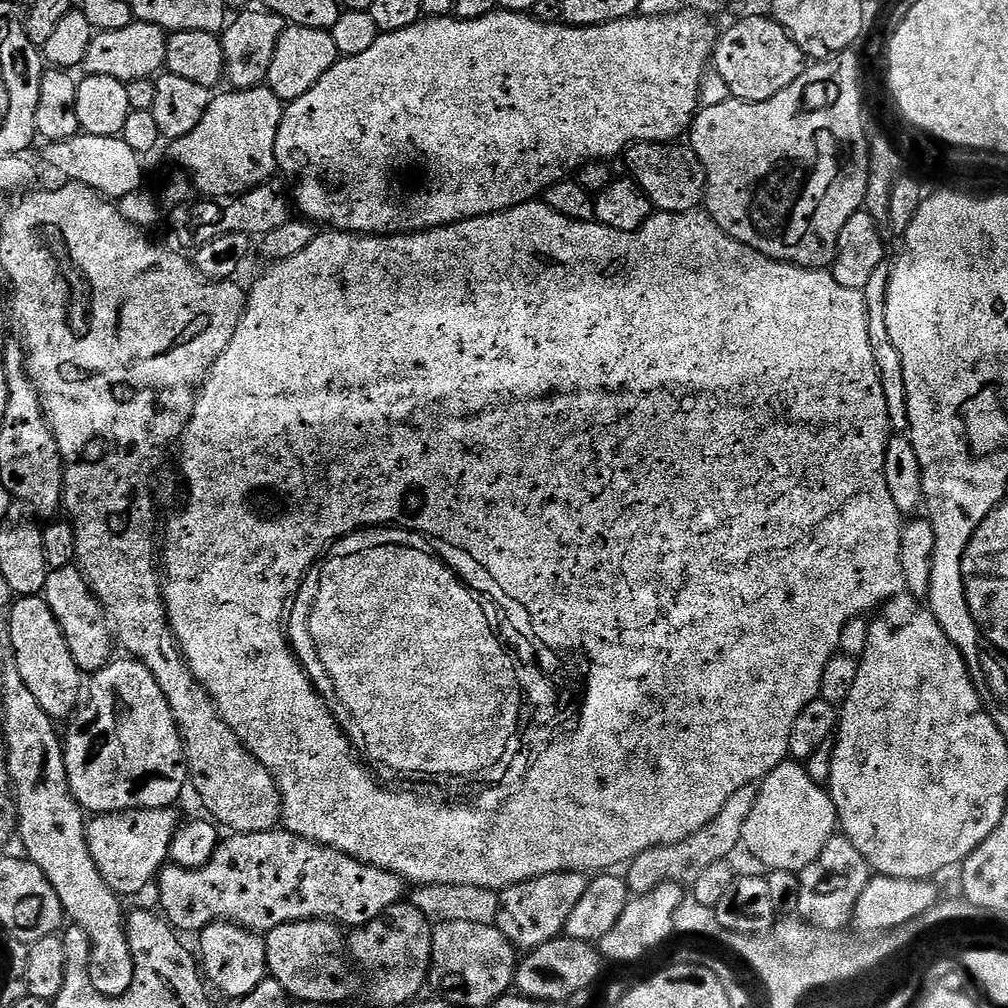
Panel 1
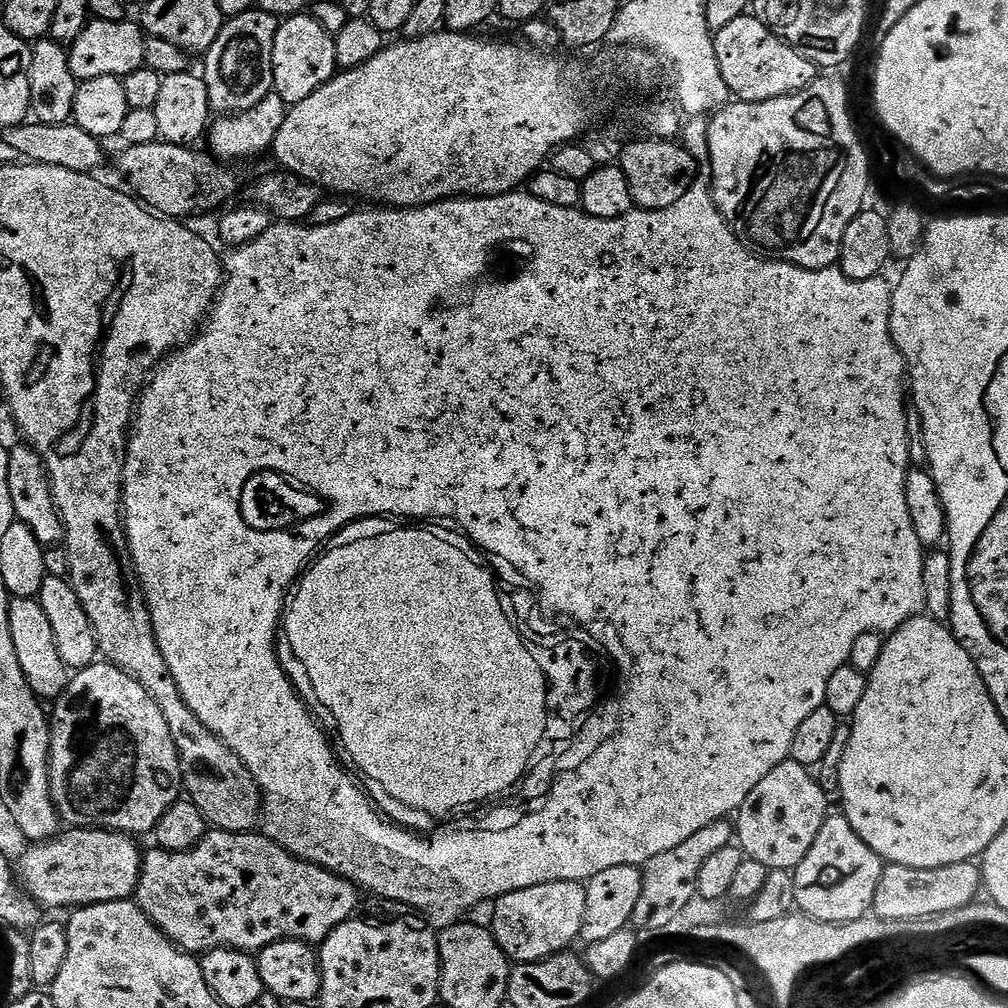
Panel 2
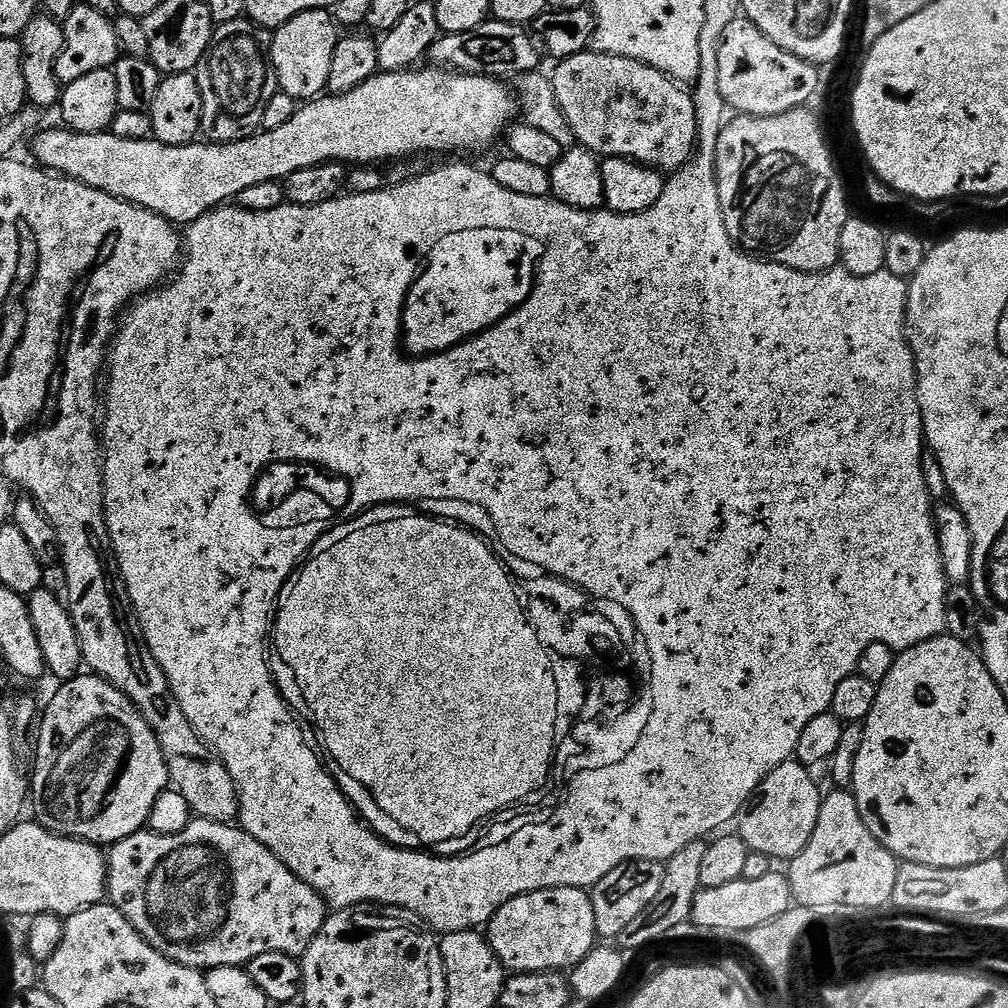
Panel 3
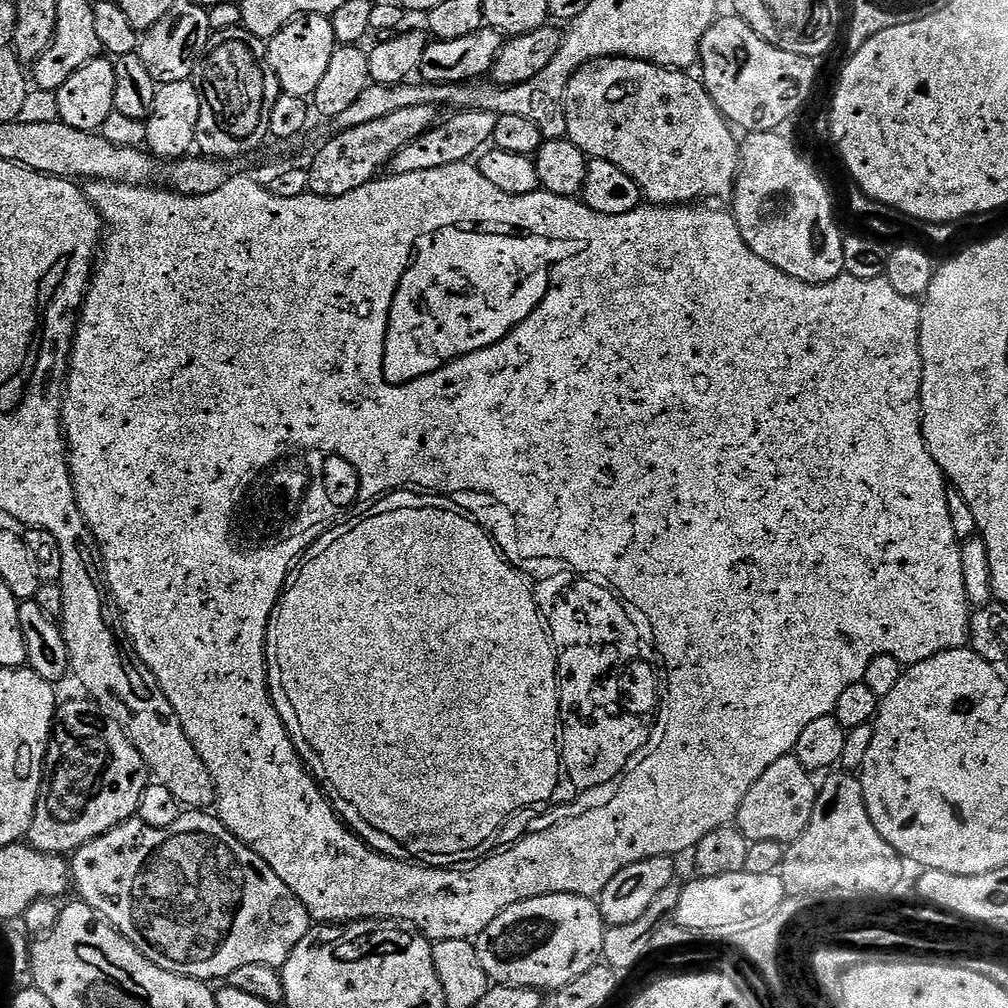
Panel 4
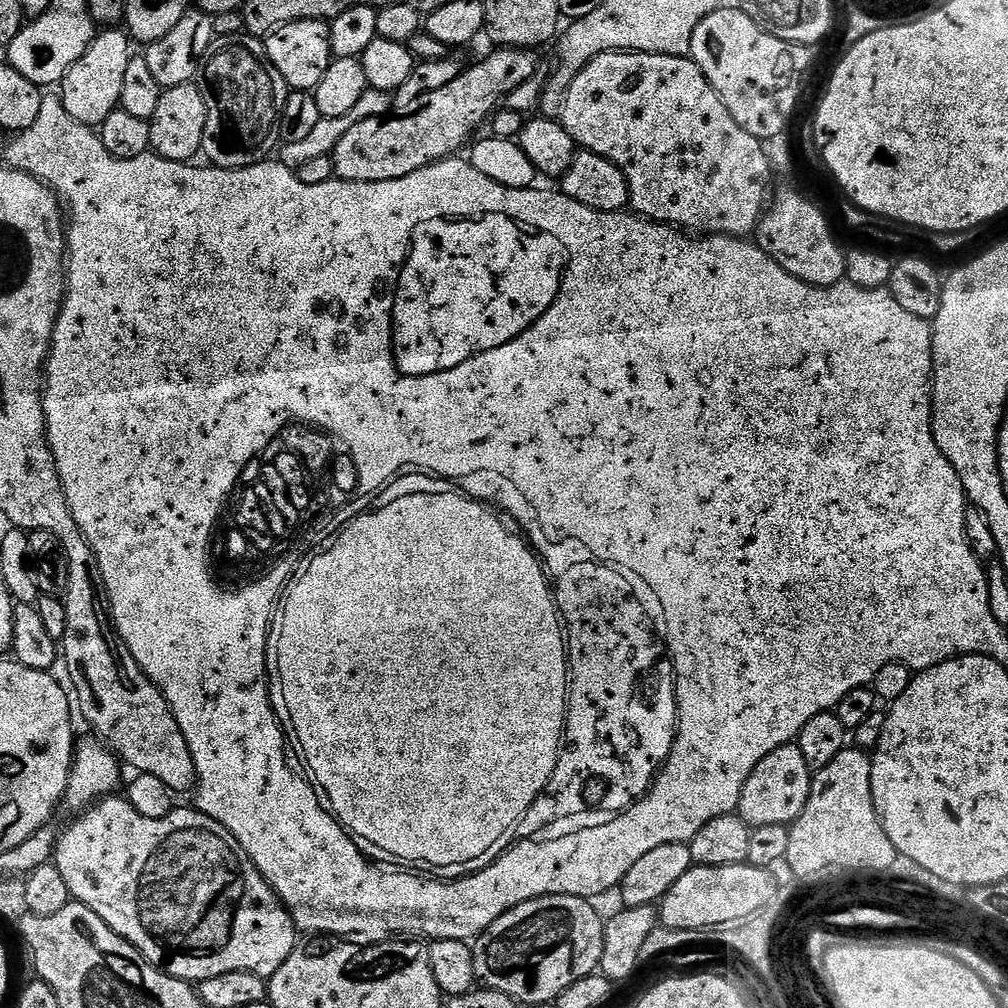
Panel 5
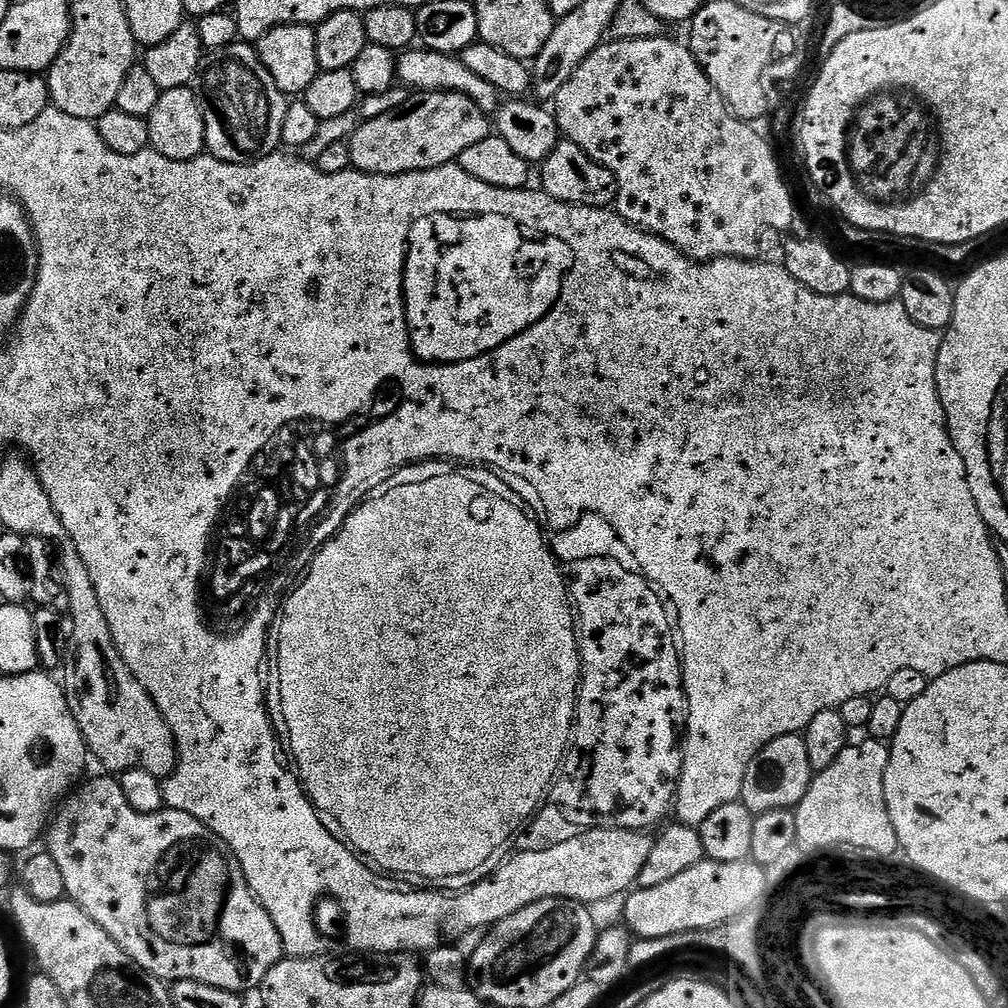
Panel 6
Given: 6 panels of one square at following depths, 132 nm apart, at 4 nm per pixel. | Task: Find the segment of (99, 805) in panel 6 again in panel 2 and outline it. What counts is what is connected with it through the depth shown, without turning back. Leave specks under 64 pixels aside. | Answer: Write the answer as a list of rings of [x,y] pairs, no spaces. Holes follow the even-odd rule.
[[[219,830],[209,831],[196,845],[185,852],[167,852],[164,848],[153,847],[152,852],[145,851],[140,862],[140,877],[136,883],[134,899],[141,910],[147,914],[154,926],[164,932],[172,943],[177,944],[185,952],[193,954],[203,954],[212,952],[215,948],[237,948],[239,952],[258,954],[266,946],[270,946],[279,940],[305,940],[307,944],[319,946],[324,943],[334,929],[346,918],[350,918],[361,907],[361,889],[355,884],[351,884],[346,878],[334,874],[330,870],[320,868],[317,864],[311,864],[305,860],[300,860],[296,856],[291,856],[284,848],[280,848],[274,841],[269,840],[263,834],[250,832],[221,832]]]

